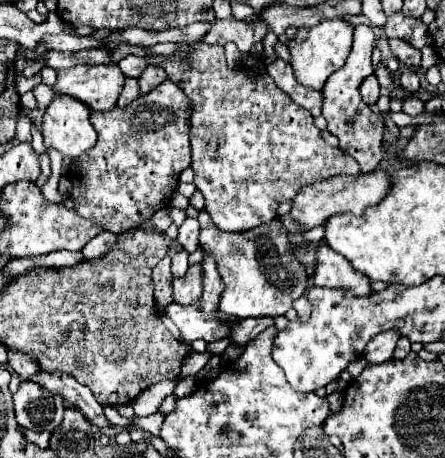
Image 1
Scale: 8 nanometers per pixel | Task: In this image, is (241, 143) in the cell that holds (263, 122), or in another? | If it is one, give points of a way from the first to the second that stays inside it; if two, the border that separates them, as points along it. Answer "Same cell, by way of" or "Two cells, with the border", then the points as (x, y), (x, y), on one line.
Same cell, by way of (264, 133), (250, 152)

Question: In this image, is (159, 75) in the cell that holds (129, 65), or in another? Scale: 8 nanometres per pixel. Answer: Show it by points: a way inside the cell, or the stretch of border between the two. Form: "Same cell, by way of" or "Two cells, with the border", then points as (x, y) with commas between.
Two cells, with the border (138, 79), (139, 76), (141, 76), (141, 74), (147, 69), (148, 65)

